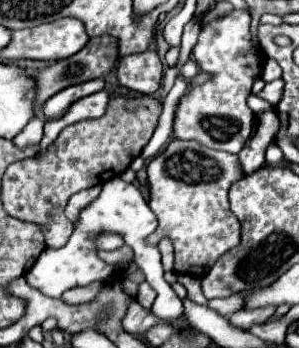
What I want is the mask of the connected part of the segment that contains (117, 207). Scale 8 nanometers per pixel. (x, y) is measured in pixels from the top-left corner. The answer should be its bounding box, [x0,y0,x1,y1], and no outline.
[26,177,184,321]

